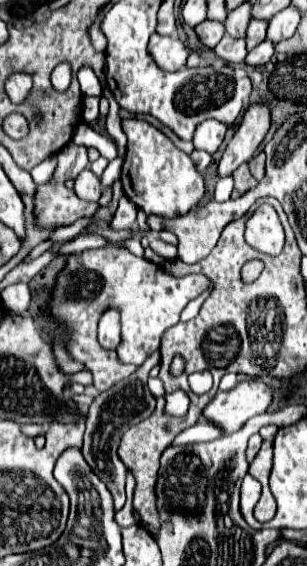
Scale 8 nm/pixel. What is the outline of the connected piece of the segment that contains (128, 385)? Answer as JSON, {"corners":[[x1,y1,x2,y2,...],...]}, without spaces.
{"corners":[[146,360,134,374,130,374,128,378,116,382,106,392,98,394,96,400,90,404,90,410,88,410,82,454,84,454,86,462,90,464,90,468,96,472,96,476,102,482,106,482,106,486,110,488,116,511,120,510,123,507,123,502,125,502,125,475,128,472,117,455,117,449,122,434,130,426,134,426,136,422,146,420,156,408,156,398,150,394,148,384,146,384,148,382,148,372,156,364,158,364,158,360]]}

